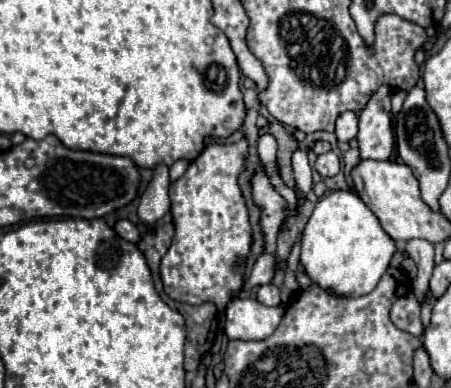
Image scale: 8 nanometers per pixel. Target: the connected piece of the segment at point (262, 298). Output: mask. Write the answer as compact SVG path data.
M272 283L262 285L262 287L258 289L258 301L264 303L264 305L268 305L268 307L280 305L280 289L278 289L276 285L272 285Z

